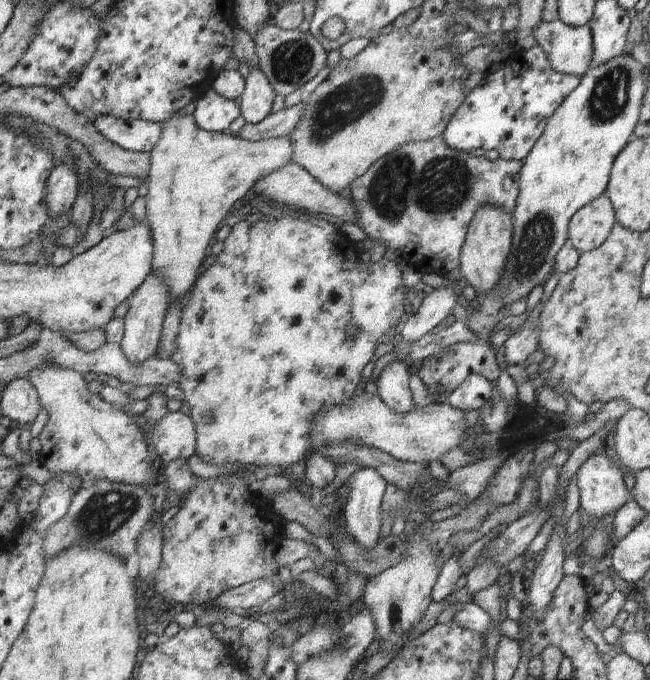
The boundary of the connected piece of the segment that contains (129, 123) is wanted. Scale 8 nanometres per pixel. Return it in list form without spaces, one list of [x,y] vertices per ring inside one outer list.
[[[98,116],[94,120],[96,132],[106,140],[127,151],[152,152],[162,138],[163,122],[150,122],[142,119],[119,119],[113,116]]]

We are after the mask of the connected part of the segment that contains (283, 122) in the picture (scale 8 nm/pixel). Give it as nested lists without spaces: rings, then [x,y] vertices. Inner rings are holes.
[[[306,101],[298,103],[291,108],[270,113],[259,123],[246,123],[235,135],[238,138],[248,140],[248,142],[290,136],[292,128],[298,124],[298,120],[302,120],[304,103]]]

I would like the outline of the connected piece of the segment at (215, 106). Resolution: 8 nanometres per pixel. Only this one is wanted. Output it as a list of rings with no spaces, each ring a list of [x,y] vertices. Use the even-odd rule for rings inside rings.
[[[204,88],[204,94],[197,100],[195,113],[192,118],[196,126],[206,132],[222,133],[241,114],[241,107],[236,106],[234,101],[222,98],[212,88]]]

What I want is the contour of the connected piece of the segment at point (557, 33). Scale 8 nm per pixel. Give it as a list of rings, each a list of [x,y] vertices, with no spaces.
[[[560,19],[542,21],[534,28],[536,42],[548,56],[550,66],[558,74],[582,76],[592,64],[592,30],[589,25],[573,27]]]

